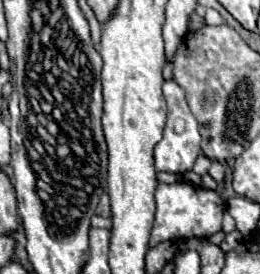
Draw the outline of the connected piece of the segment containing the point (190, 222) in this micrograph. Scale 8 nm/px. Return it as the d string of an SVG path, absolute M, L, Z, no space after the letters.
M175 182L175 184L159 184L155 192L157 200L157 212L155 212L155 224L151 230L151 246L157 246L165 240L183 240L183 238L209 238L215 232L221 230L221 220L225 212L225 200L217 190L193 186L187 182Z

